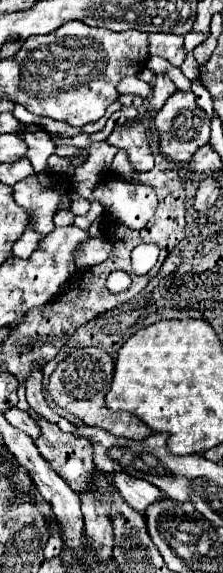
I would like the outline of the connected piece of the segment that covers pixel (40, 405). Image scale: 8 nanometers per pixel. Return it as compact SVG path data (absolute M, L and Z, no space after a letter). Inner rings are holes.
M35 372L35 376L31 376L31 380L25 384L27 388L27 402L31 408L35 408L39 414L43 414L45 418L49 418L53 424L57 424L63 432L71 432L71 428L75 428L75 424L71 424L69 420L65 420L63 416L59 416L47 402L43 396L43 382L41 382L41 372Z

